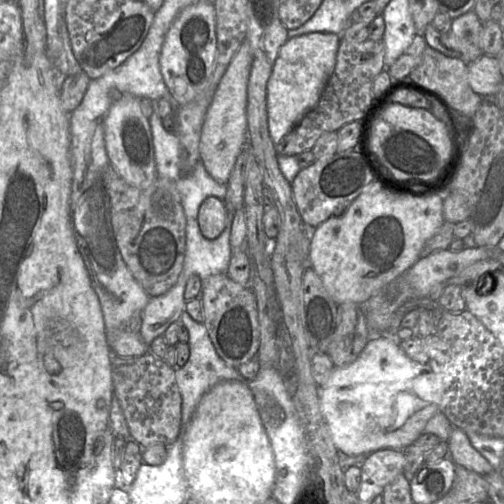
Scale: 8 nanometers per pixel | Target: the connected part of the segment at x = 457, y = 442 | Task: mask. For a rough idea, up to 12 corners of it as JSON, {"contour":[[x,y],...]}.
{"contour":[[452,425],[447,443],[455,464],[480,475],[494,471],[471,445]]}

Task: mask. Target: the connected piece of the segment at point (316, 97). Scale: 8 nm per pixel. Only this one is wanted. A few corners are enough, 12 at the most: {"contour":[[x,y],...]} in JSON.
{"contour":[[341,35],[280,48],[267,83],[276,145],[319,102]]}

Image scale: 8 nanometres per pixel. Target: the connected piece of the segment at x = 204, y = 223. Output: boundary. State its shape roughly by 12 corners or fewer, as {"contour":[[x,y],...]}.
{"contour":[[213,196],[199,207],[197,220],[206,239],[226,227],[225,202]]}

